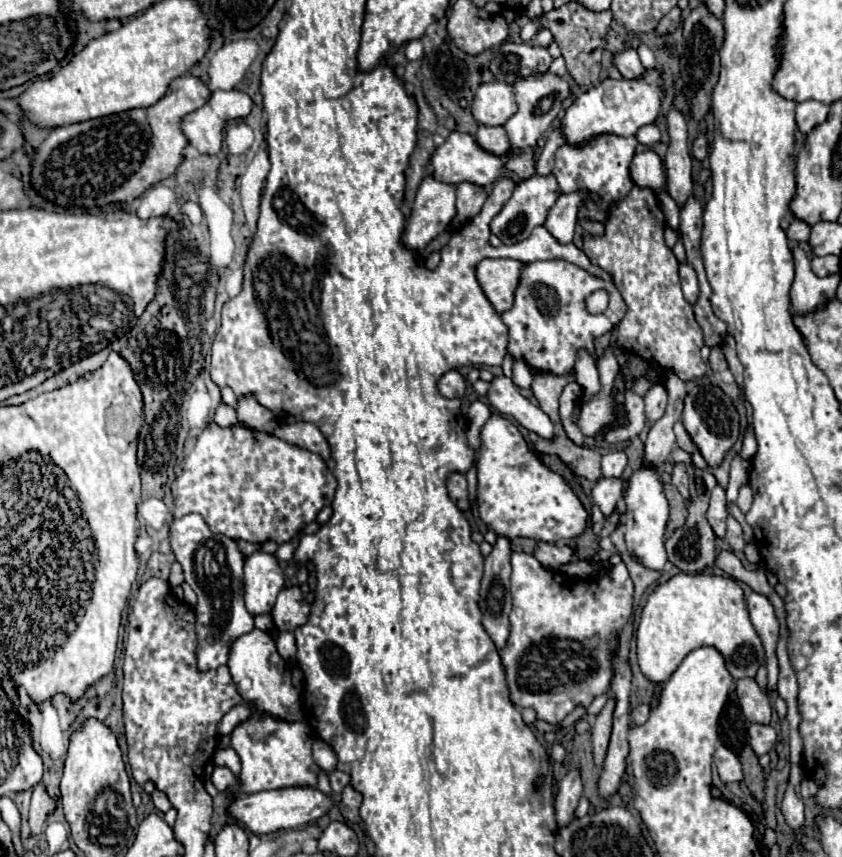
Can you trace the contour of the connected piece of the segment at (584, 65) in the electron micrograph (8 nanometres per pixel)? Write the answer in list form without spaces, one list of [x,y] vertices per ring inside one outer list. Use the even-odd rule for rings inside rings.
[[[569,1],[559,9],[553,9],[549,13],[545,13],[540,17],[538,22],[530,20],[520,31],[520,37],[523,42],[528,42],[537,34],[540,27],[545,27],[553,33],[553,41],[559,45],[563,59],[567,61],[567,69],[571,73],[571,77],[579,83],[579,85],[593,85],[599,81],[599,73],[601,73],[601,57],[603,57],[603,37],[609,29],[609,23],[613,21],[613,13],[601,11],[601,13],[589,13],[589,17],[585,19],[585,7]]]

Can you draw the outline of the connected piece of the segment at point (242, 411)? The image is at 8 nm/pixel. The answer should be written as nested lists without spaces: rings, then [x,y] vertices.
[[[243,395],[237,399],[237,419],[243,425],[259,429],[263,433],[273,433],[277,427],[273,413],[267,407],[263,407],[253,395]]]

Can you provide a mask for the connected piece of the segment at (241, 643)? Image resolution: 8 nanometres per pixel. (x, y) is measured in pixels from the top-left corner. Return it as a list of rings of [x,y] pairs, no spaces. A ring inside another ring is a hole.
[[[253,629],[247,635],[237,637],[229,647],[229,661],[227,667],[233,675],[233,681],[237,685],[239,695],[255,705],[257,709],[271,713],[273,717],[285,719],[285,721],[299,721],[303,717],[301,713],[301,693],[291,683],[291,673],[287,663],[277,653],[275,641],[269,633]]]

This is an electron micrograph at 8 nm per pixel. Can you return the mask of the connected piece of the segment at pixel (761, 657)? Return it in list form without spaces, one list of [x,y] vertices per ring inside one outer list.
[[[679,573],[659,585],[643,607],[635,636],[639,667],[655,683],[665,683],[685,655],[703,645],[715,647],[723,655],[733,679],[755,677],[765,661],[765,649],[749,621],[743,589],[735,579],[711,573]]]

